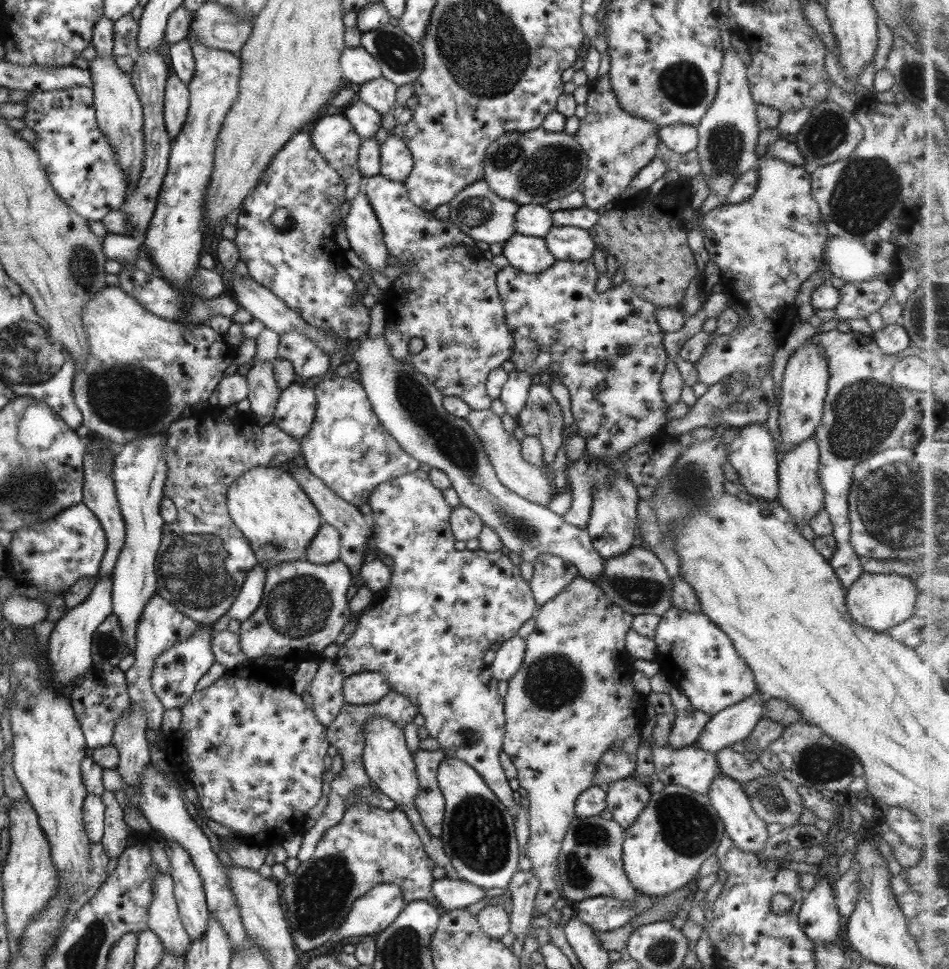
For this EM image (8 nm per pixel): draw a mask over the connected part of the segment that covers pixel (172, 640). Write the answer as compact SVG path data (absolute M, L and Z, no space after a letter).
M157 594L153 595L147 601L147 604L144 604L137 625L136 645L132 650L134 661L131 664L131 667L124 672L126 679L126 693L128 694L131 703L137 703L144 710L144 715L147 717L148 728L160 732L161 748L164 748L165 745L169 743L169 737L164 736L159 729L161 714L163 714L164 708L152 691L152 686L150 685L151 670L155 664L155 659L158 656L161 656L161 654L168 648L171 648L171 645L175 644L177 640L183 640L184 638L191 636L198 628L202 628L202 625L183 616L180 612L177 612L176 608L173 608L171 604Z

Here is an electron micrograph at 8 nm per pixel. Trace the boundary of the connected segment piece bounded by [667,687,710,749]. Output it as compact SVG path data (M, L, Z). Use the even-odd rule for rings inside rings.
M671 687L667 694L676 710L668 743L671 748L678 749L697 740L710 716L704 712L693 710L693 707L688 704L687 697L679 689Z

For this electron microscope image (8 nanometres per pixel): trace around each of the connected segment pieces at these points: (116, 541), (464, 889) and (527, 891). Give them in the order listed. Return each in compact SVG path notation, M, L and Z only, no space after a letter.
M88 434L85 438L87 445L85 453L83 453L82 468L84 473L84 483L81 503L83 503L92 513L103 530L105 536L105 552L103 553L99 572L96 574L98 578L111 576L113 567L115 566L120 548L123 548L125 539L125 524L121 516L113 481L111 478L111 470L113 470L113 457L116 455L113 448L110 448L110 442L103 440L95 434Z
M439 878L431 882L431 895L445 912L459 910L485 898L483 889L461 880Z
M518 870L509 880L506 890L509 891L512 906L511 914L508 916L508 934L513 935L513 939L526 934L525 930L530 927L537 888L539 888L539 882L531 870Z

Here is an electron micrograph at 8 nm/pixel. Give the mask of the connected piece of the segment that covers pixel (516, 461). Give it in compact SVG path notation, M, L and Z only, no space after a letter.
M490 409L486 410L470 410L469 415L464 419L473 434L481 441L485 456L493 468L493 472L498 481L508 488L511 492L517 494L521 498L529 502L546 506L550 498L553 497L551 484L542 469L535 468L531 464L527 464L520 456L520 442L517 441L512 434L506 432L500 422L500 418L495 416Z

